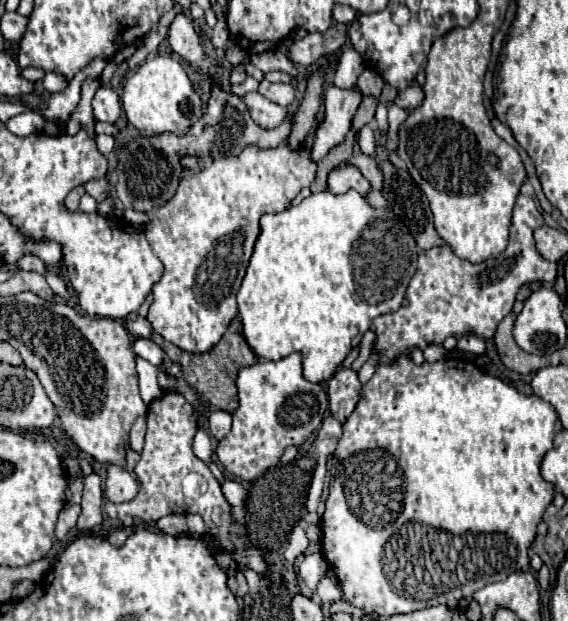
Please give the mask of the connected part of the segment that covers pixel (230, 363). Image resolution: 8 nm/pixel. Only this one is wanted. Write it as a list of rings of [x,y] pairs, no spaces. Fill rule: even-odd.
[[[235,318],[229,324],[229,328],[223,334],[221,342],[217,346],[213,346],[209,352],[205,352],[205,354],[189,354],[189,352],[185,354],[181,348],[165,342],[163,338],[157,338],[157,334],[151,334],[151,340],[155,340],[163,348],[165,356],[171,362],[181,366],[183,380],[187,384],[191,384],[191,388],[197,392],[197,396],[199,396],[199,400],[201,400],[201,404],[205,408],[209,408],[209,410],[227,410],[227,412],[233,412],[233,408],[237,408],[237,388],[235,388],[233,380],[237,378],[237,372],[239,372],[241,366],[249,366],[249,364],[257,362],[257,356],[251,352],[249,344],[245,342],[245,338],[241,334],[241,320],[239,318]],[[227,340],[233,340],[233,354],[231,354],[231,346],[229,346]]]

